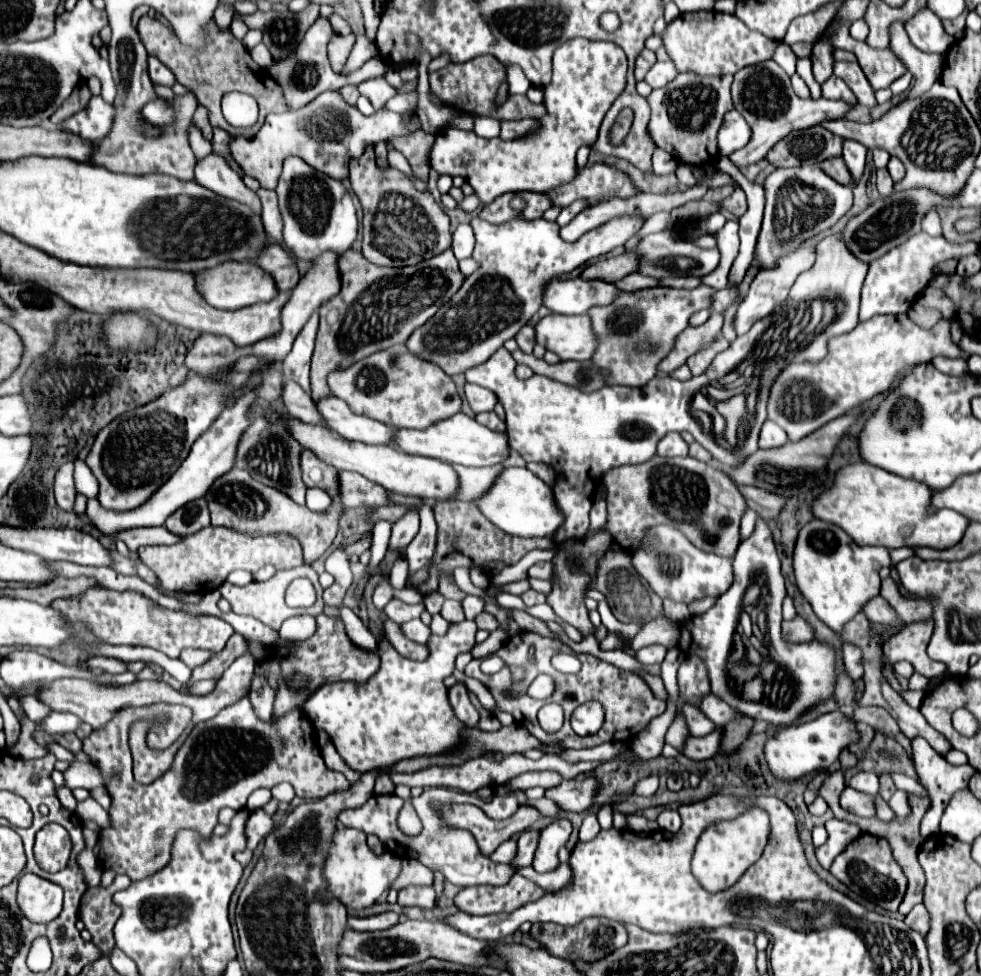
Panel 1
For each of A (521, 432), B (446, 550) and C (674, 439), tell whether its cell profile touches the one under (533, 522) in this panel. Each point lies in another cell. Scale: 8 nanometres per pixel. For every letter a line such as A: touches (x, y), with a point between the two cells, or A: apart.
A: touches (559, 509)
B: touches (506, 531)
C: apart

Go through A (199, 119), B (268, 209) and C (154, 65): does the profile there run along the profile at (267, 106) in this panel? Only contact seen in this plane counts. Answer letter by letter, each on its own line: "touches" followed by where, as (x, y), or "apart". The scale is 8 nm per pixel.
A: touches (207, 113)
B: apart
C: touches (165, 65)

